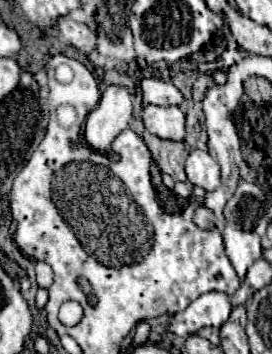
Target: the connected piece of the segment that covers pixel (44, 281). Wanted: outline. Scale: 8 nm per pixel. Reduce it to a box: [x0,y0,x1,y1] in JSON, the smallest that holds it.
[36,263,54,287]

